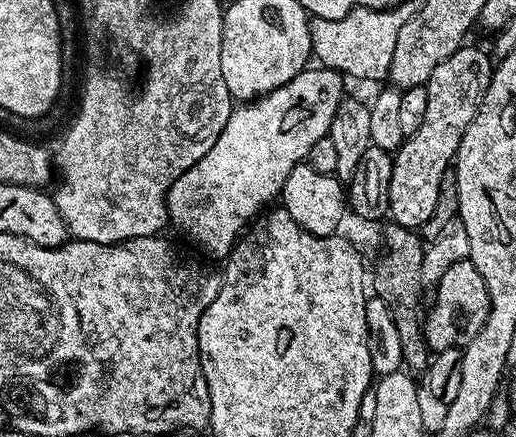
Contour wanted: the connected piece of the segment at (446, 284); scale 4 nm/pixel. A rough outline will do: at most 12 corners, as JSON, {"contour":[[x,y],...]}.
{"contour":[[471,259],[442,273],[423,316],[433,352],[462,349],[492,308]]}

